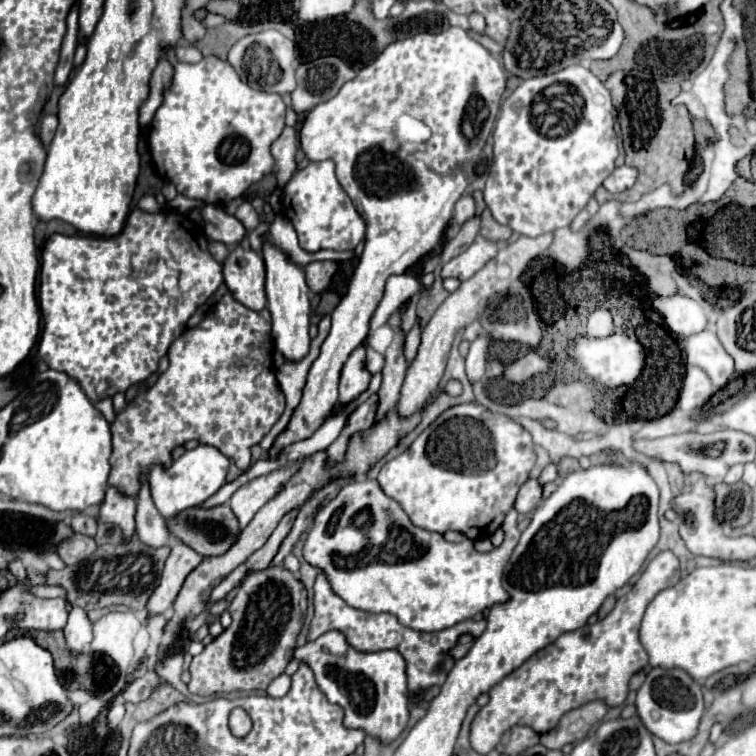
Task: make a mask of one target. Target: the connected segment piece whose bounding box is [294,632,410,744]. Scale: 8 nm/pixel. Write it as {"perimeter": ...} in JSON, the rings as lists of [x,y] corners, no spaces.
{"perimeter":[[[326,632],[318,640],[296,648],[294,658],[308,662],[314,670],[316,684],[326,694],[328,702],[344,708],[346,728],[358,728],[386,744],[394,742],[406,728],[410,718],[406,660],[396,650],[382,650],[374,654],[356,652],[346,644],[346,638],[340,632]]]}

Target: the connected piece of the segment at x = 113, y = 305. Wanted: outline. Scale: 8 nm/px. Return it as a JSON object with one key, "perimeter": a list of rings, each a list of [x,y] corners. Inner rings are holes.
{"perimeter":[[[132,210],[124,230],[118,236],[112,238],[98,238],[98,236],[62,236],[62,234],[54,234],[46,240],[46,246],[42,250],[42,268],[40,268],[40,310],[42,310],[42,318],[44,318],[44,330],[38,342],[38,354],[40,358],[58,372],[68,374],[70,378],[74,378],[76,382],[82,382],[82,390],[88,394],[88,398],[94,402],[100,396],[112,396],[116,392],[124,392],[128,390],[134,382],[142,382],[146,380],[152,372],[158,370],[158,360],[168,352],[170,344],[184,332],[188,318],[196,312],[196,308],[200,304],[204,304],[214,290],[222,284],[222,266],[210,256],[208,252],[208,240],[204,230],[194,224],[192,220],[188,220],[186,216],[178,214],[178,212],[158,212],[158,214],[148,214],[142,210]],[[158,260],[156,270],[150,276],[144,274],[136,274],[136,270],[132,268],[132,262],[152,262]],[[100,382],[108,382],[106,390],[98,396],[96,388]]]}

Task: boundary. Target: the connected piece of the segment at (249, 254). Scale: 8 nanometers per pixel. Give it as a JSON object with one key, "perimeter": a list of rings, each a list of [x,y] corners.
{"perimeter":[[[234,246],[224,260],[224,282],[232,296],[250,310],[266,306],[264,258],[252,248]]]}

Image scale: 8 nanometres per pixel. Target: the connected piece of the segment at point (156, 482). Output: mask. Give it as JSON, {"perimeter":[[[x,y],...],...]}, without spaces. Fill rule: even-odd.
{"perimeter":[[[200,444],[198,448],[186,450],[180,458],[176,458],[168,470],[162,466],[154,466],[150,472],[148,484],[158,512],[166,520],[170,520],[170,518],[176,518],[182,510],[194,508],[206,502],[212,494],[216,494],[226,484],[228,464],[230,464],[228,458],[218,448]]]}

